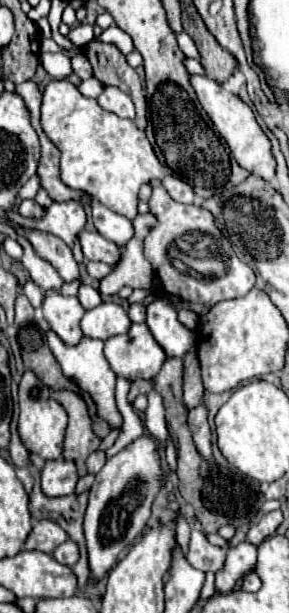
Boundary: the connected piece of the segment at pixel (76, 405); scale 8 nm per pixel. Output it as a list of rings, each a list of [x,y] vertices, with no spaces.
[[[59,390],[51,394],[67,412],[69,424],[65,430],[65,440],[63,440],[63,458],[75,462],[77,474],[85,476],[85,460],[91,452],[95,452],[101,444],[101,440],[93,434],[91,430],[91,418],[85,406],[85,400],[69,390]]]

